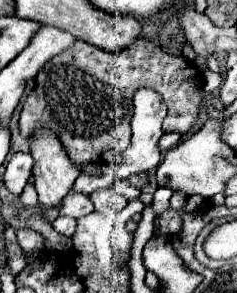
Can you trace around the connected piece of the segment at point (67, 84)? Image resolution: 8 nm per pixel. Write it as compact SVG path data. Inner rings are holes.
M138 39L134 47L126 47L120 55L110 55L108 51L98 51L98 47L90 47L90 43L74 43L70 49L62 51L54 59L50 59L40 73L36 75L36 87L28 95L22 115L20 115L20 133L30 139L34 137L40 129L54 131L54 135L60 137L60 143L64 143L64 149L72 161L84 161L84 163L94 163L100 161L100 157L106 151L116 151L122 153L128 147L128 137L130 137L130 117L132 117L132 95L140 87L152 87L158 91L168 105L168 115L166 115L166 133L180 133L186 135L204 105L204 93L202 93L202 73L194 63L190 63L184 57L170 55L162 49L158 49L152 41Z

